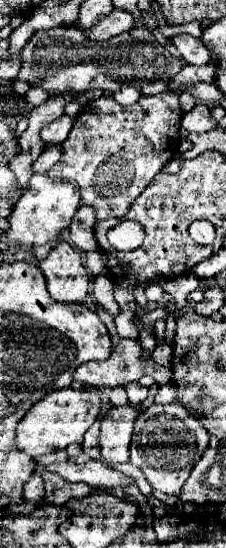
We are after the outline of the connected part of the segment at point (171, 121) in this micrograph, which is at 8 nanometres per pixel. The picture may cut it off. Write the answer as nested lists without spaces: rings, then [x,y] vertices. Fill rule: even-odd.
[[[174,92],[142,96],[132,106],[122,106],[114,98],[104,96],[88,102],[76,118],[68,140],[62,142],[62,160],[48,174],[78,186],[82,204],[96,210],[98,222],[106,218],[124,218],[136,196],[144,192],[178,150],[178,108],[178,94]]]

